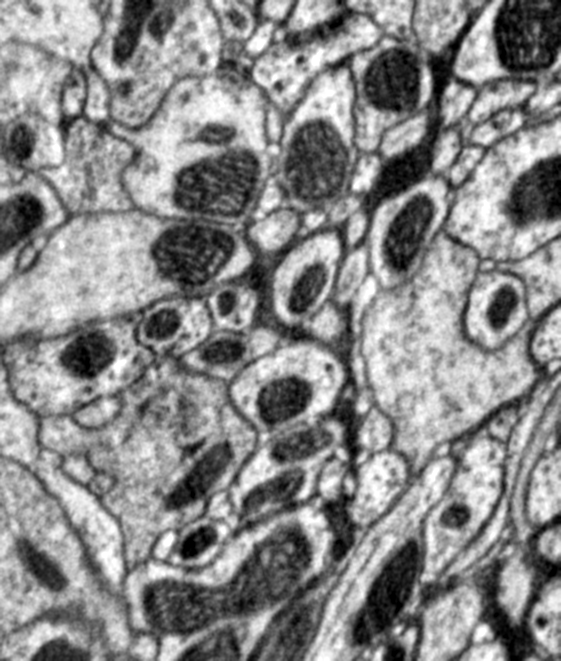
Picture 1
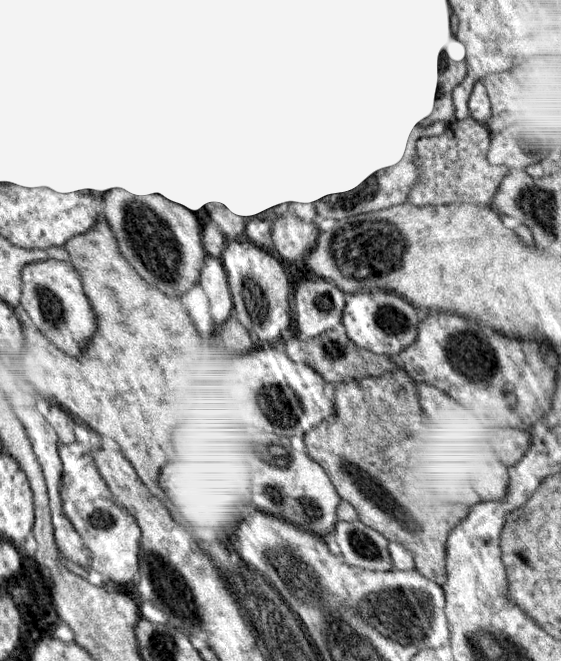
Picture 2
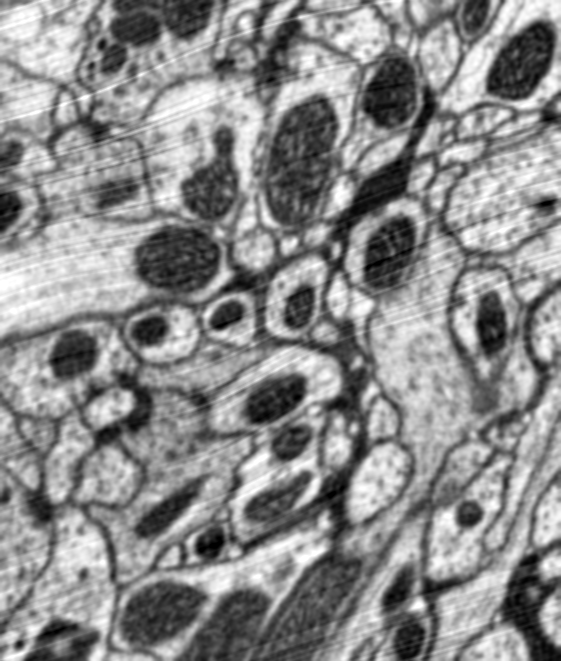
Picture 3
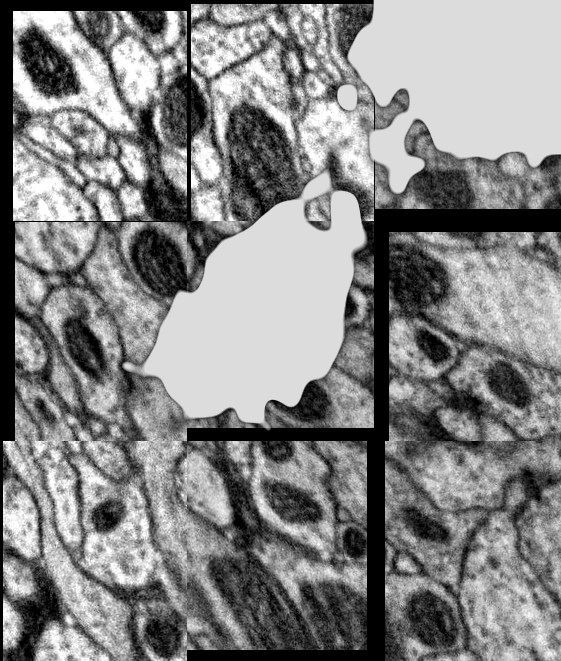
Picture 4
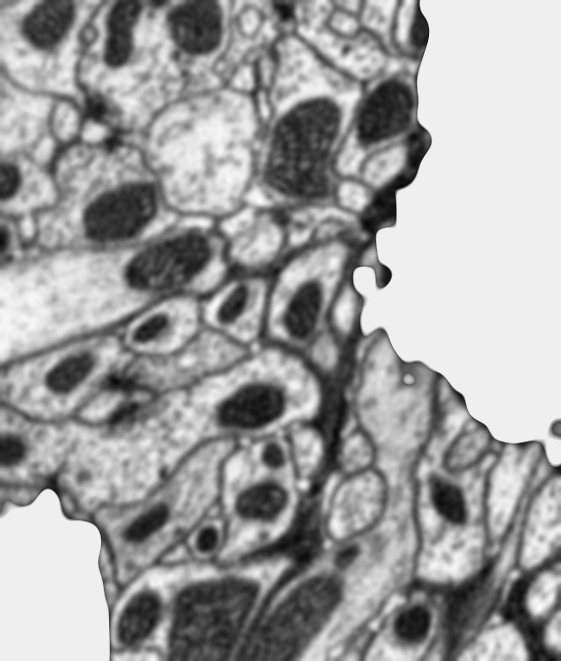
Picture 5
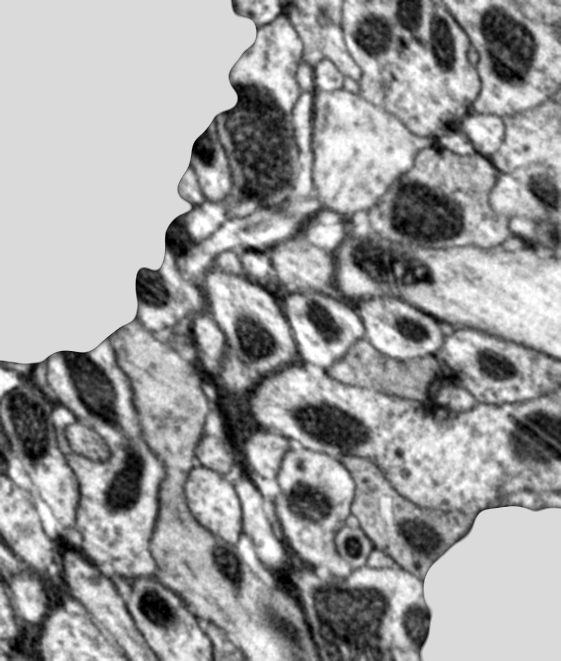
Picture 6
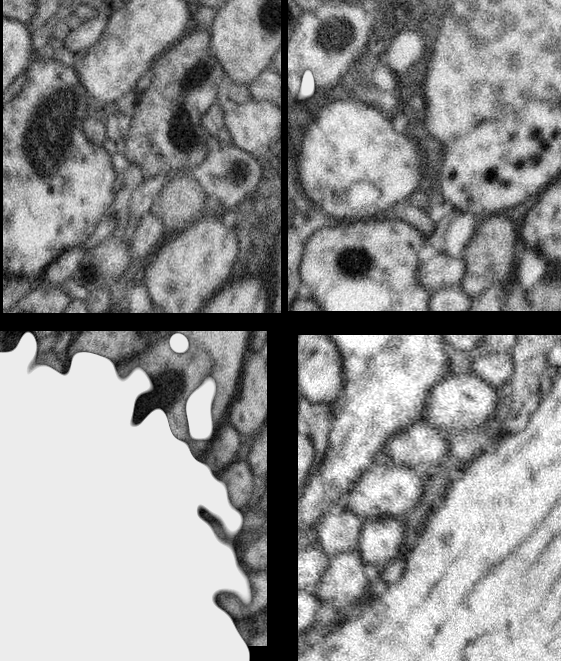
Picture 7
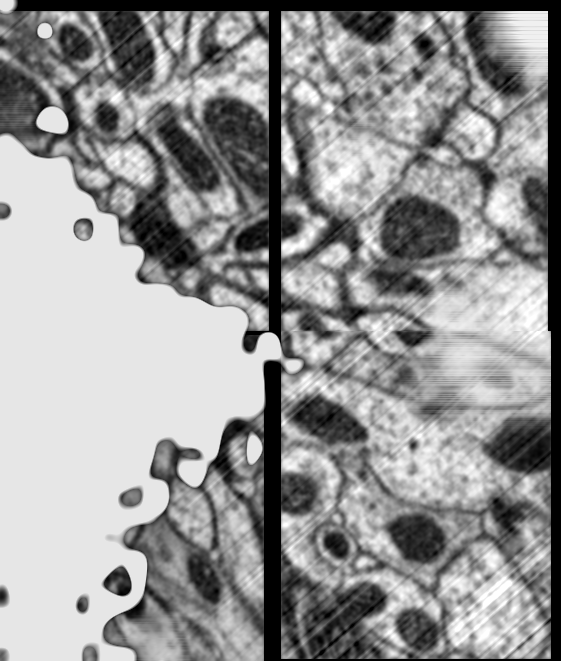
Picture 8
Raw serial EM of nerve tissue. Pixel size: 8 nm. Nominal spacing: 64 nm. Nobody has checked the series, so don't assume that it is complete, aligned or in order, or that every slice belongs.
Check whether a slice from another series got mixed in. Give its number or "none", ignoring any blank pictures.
7

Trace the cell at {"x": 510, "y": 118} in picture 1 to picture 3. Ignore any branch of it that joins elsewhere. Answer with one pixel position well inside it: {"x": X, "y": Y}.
{"x": 464, "y": 153}

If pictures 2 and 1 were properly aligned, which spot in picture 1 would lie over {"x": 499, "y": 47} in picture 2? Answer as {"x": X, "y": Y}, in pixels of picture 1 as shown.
{"x": 50, "y": 39}

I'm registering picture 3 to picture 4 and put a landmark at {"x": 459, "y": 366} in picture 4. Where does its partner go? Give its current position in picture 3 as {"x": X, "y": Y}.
{"x": 118, "y": 346}

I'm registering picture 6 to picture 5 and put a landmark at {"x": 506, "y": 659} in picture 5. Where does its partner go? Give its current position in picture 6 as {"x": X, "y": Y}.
{"x": 60, "y": 651}

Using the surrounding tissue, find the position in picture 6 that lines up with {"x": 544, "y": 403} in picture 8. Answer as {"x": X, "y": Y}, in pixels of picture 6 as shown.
{"x": 551, "y": 395}

